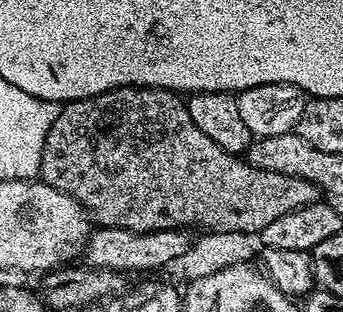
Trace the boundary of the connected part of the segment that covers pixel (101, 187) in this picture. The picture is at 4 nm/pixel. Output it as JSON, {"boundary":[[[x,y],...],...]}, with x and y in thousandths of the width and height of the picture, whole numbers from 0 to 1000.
{"boundary":[[[324,285],[315,298],[294,298],[257,317],[190,327],[163,369],[163,394],[140,420],[140,446],[128,446],[128,484],[117,497],[117,567],[134,590],[163,599],[187,625],[198,625],[233,651],[248,670],[265,712],[294,731],[350,731],[362,740],[397,747],[472,744],[481,734],[551,737],[551,721],[569,721],[577,740],[618,747],[662,747],[700,740],[703,747],[761,747],[781,715],[796,715],[854,670],[915,657],[933,638],[933,612],[898,574],[863,574],[840,561],[805,561],[805,548],[758,548],[758,535],[735,535],[703,500],[668,490],[641,474],[571,394],[560,394],[560,369],[548,369],[542,324],[499,285]]]}

